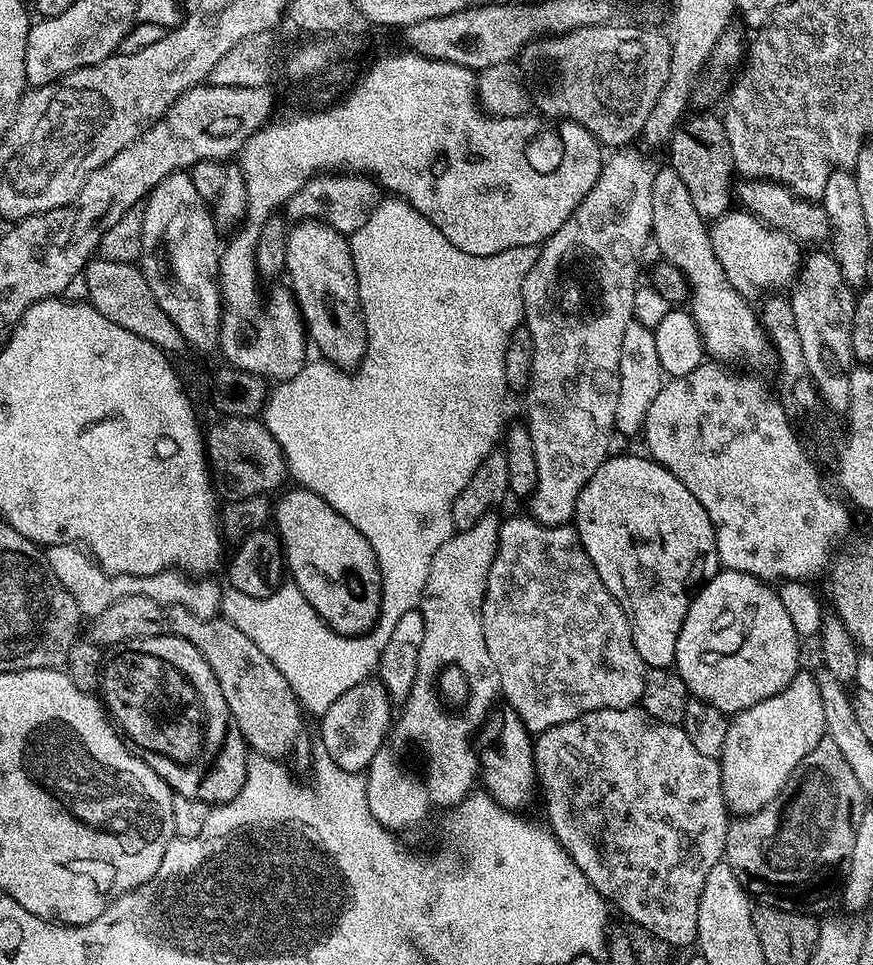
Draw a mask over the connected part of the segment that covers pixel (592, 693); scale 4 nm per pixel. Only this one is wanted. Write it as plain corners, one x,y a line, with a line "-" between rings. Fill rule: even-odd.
527,515
524,516
512,516
509,520
505,519
500,525
496,557
490,566
484,601
480,606
486,650
490,650
490,658
494,658
503,699
508,699
508,704
516,711
517,718
525,724
521,725
532,734
539,734
562,722
570,722
582,714
593,712
599,708
631,708
639,705
646,666
634,646
634,638
630,634
630,626
622,606
612,597
610,590
606,590
602,578
598,578
598,572
594,570
590,558
580,544
580,536
576,533
575,527
539,524
537,520
533,520

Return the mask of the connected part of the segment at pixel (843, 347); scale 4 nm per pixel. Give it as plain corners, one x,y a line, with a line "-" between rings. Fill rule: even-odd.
827,251
810,255
800,265
798,275
790,288
799,341
810,378
816,384
819,399
832,412
847,413
850,406
850,373
854,367
852,355
852,327
857,293
842,278
836,259

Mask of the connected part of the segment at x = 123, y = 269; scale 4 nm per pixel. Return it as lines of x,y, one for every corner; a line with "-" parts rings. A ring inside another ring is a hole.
99,256
89,260
82,274
82,281
86,284
87,301
94,305
103,317
115,325
122,326
132,334
145,338
152,345
158,346
166,354
173,354
185,349
184,339
178,328
170,322
158,306
157,299
150,291
144,273
137,265
110,262

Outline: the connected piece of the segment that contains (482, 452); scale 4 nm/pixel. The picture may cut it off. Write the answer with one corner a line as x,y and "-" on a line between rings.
399,198
384,199
377,203
376,209
370,214
370,218
366,218
366,226
362,226
356,232
351,233
350,236
354,274
358,278
360,313
364,315
364,325
368,335
366,354
362,358
360,367
352,371
341,370
323,358
316,358
316,361
313,359
311,362
305,363
304,369
292,380
281,380
269,391
268,400
264,403
262,413
262,423
269,434
278,442
278,446
288,463
291,479
299,487
308,488
314,494
321,496
326,502
330,502
330,506
334,506
334,510
338,510
338,514
342,514
342,518
346,518
346,522
350,522
350,526
354,526
354,530
358,530
362,534
362,538
366,538
366,542
370,542
380,567
380,613
376,623
373,624
369,632
365,632
362,636
339,636
335,630
325,625
320,615
310,606
310,602
306,602
306,598
288,582
281,583
275,592
271,592
270,595
264,596
260,600
250,598
250,594
242,594
231,587
220,593
220,616
229,620
234,626
238,626
238,630
242,630
242,634
246,634
246,638
250,638
250,642
254,642
254,646
258,646
258,650
262,650
262,654
266,654
266,658
270,658
270,662
274,662
274,666
278,666
278,674
282,674
282,678
286,678
290,690
294,690
294,694
300,702
300,707
305,713
323,714
326,710
330,710
330,706
334,706
334,702
338,702
338,698
342,698
342,694
346,694
346,690
350,690
353,686
358,686
363,680
369,679
380,667
380,655
382,650
386,650
386,642
390,638
390,633
394,631
394,625
408,611
418,607
422,594
426,590
426,578
430,578
430,562
434,562
434,554
438,554
438,548
434,548
434,546
432,548
412,546
410,534
414,536
416,528
424,528
418,520
420,518
426,520
428,514
436,510
436,506
438,506
436,502
442,502
442,506
446,506
446,508
438,508
438,510
452,510
454,498
458,498
458,494
462,494
462,486
466,486
466,482
470,482
470,478
474,478
474,470
478,470
478,466
482,466
482,462
497,447
498,441
501,439
502,429
506,424
506,421
504,422
504,396
506,397
508,392
506,386
506,346
510,342
514,330
521,327
524,319
522,286
526,282
526,274
530,274
530,266
534,266
534,262
540,253
540,248
531,244
530,246
518,246
510,250
502,250
498,254
490,254
489,256
466,254
462,250
458,250
458,246
451,244
426,217
418,214
418,210
414,210
414,206
410,206
405,200

